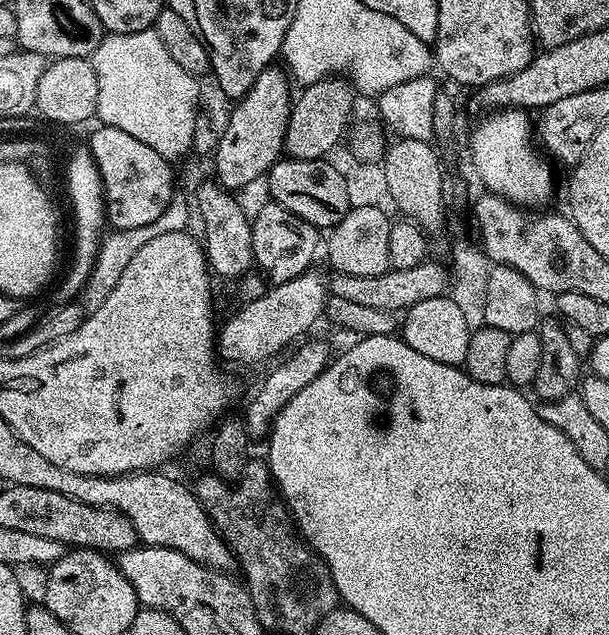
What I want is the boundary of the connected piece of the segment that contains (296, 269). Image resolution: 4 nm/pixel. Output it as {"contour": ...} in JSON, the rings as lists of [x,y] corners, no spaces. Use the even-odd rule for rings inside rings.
{"contour":[[[266,203],[250,218],[252,231],[252,255],[258,272],[271,285],[280,285],[294,277],[300,277],[312,268],[311,260],[321,249],[321,233],[315,226],[305,223],[293,211],[274,203]]]}

